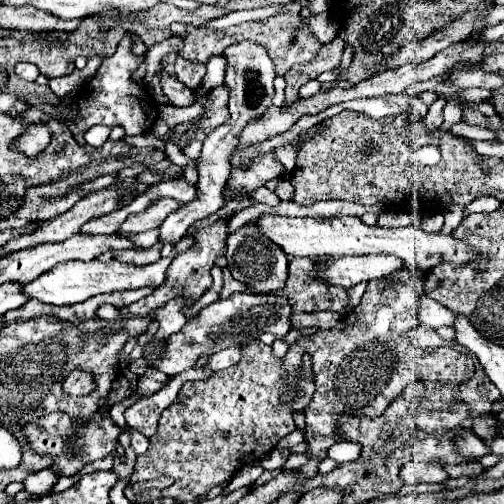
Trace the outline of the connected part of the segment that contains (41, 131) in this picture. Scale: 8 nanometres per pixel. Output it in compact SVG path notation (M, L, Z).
M36 124L36 126L28 126L24 136L14 144L16 150L24 152L28 158L36 158L36 154L48 146L48 140L50 140L50 132L42 124Z

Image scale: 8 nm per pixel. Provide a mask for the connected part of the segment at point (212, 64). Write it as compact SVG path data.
M212 56L212 60L206 62L208 74L204 76L204 84L200 90L196 90L196 96L208 94L212 88L224 84L224 58L222 56Z

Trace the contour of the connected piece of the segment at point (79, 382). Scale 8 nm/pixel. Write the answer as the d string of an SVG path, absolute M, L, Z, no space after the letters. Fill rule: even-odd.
M74 368L74 370L64 378L62 388L64 388L66 394L82 396L82 394L92 394L92 392L96 390L96 382L94 382L92 372L82 370L82 368Z

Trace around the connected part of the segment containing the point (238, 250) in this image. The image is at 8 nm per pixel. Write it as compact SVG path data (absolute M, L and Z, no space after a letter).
M248 222L242 228L238 228L236 232L228 234L226 258L228 258L228 266L232 270L232 276L236 276L236 280L248 284L252 288L252 292L272 292L272 290L282 288L286 282L288 258L280 250L280 246L276 246L272 240L268 240L268 236L262 234L262 230L258 228L256 222L254 224Z

